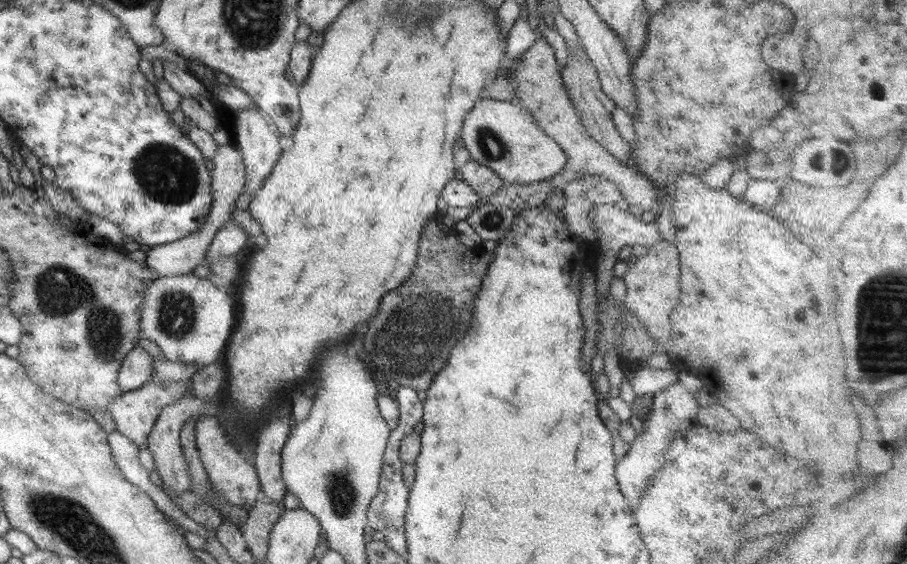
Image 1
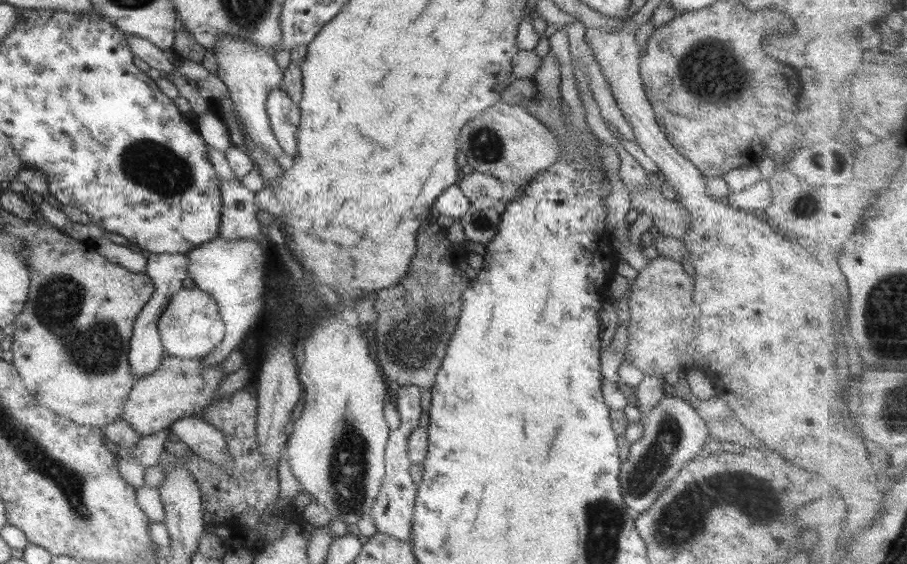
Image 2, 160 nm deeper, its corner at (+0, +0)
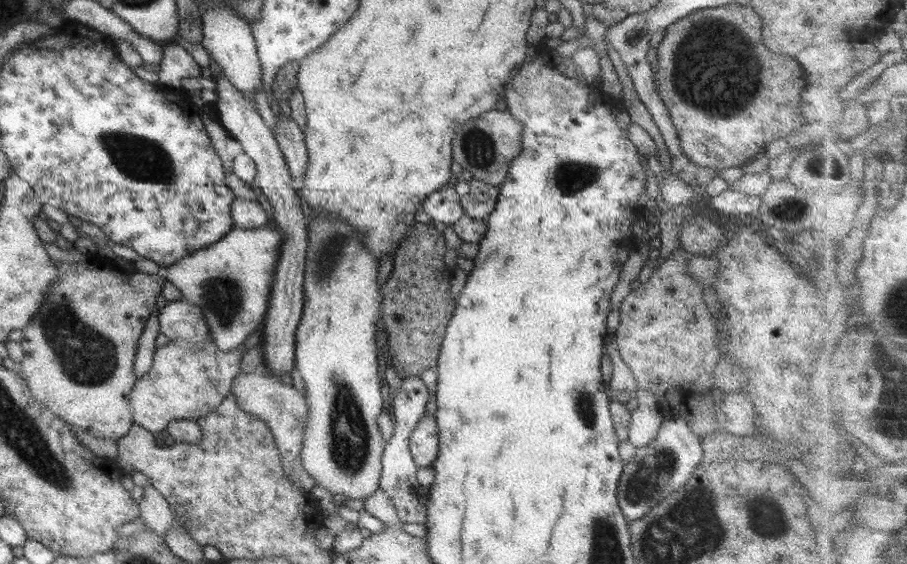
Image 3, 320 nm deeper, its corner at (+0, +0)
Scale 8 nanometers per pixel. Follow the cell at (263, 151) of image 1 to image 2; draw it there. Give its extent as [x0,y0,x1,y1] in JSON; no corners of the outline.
[207,33,283,158]

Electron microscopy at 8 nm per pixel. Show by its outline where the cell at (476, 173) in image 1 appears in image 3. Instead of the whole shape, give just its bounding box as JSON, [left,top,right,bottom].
[454,179,497,220]

